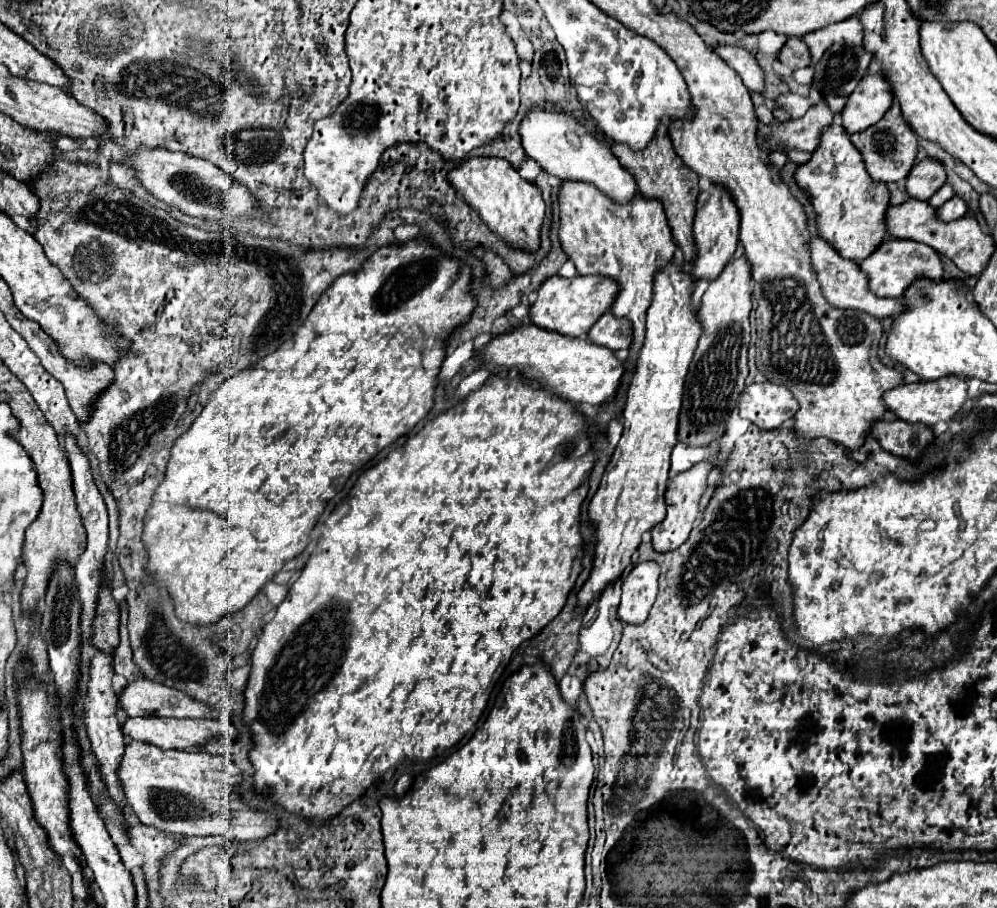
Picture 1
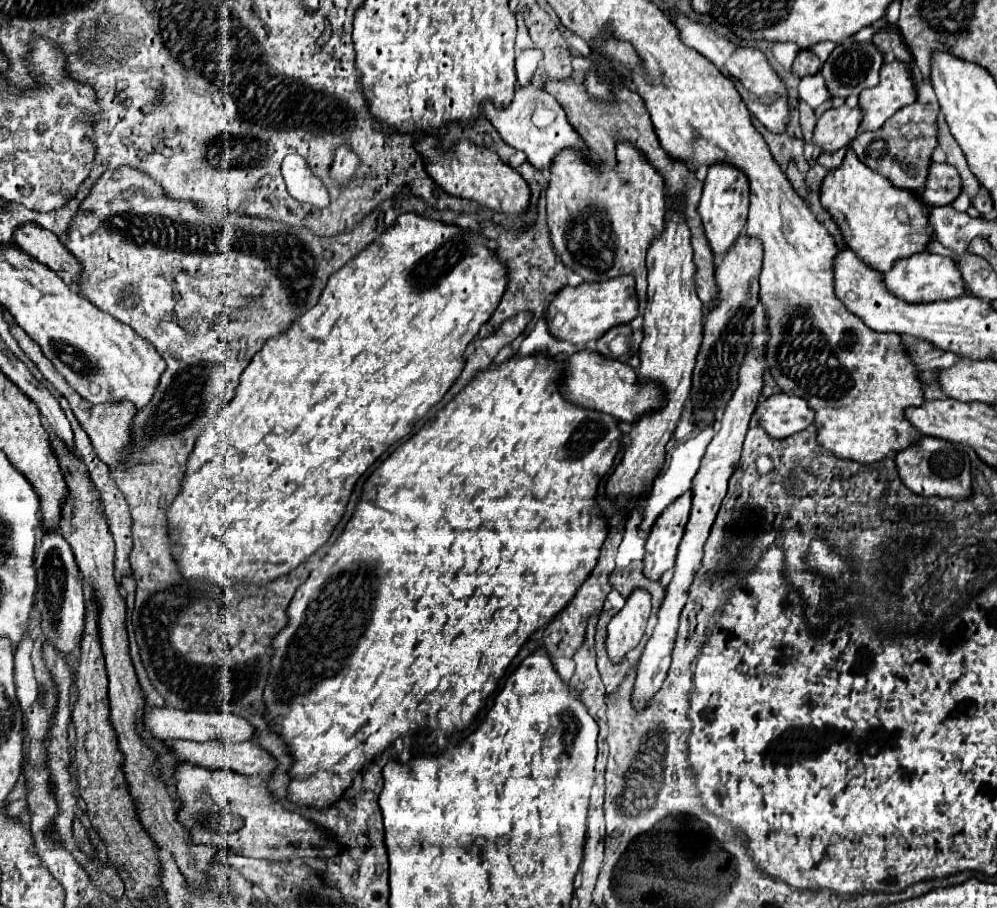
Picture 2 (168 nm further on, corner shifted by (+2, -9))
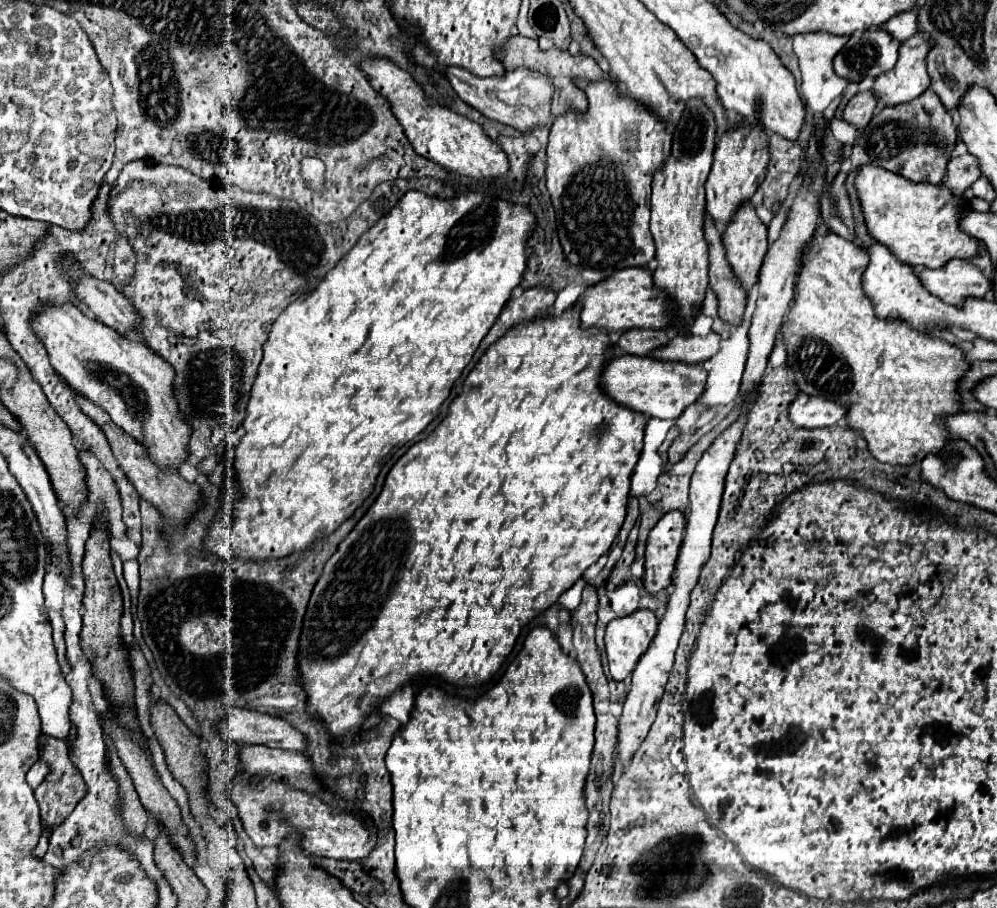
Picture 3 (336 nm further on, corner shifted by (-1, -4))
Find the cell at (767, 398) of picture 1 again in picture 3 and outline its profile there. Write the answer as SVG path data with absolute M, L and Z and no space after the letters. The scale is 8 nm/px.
M799 394L787 408L789 420L797 428L823 428L837 424L845 416L845 408L819 396Z

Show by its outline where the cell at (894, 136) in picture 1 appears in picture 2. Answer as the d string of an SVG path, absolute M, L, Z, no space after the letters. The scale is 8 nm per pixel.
M916 101L894 113L880 129L858 133L858 137L852 141L852 149L864 165L888 177L896 187L924 191L928 169L932 163L932 151L938 145L936 117L938 117L936 103L924 105Z

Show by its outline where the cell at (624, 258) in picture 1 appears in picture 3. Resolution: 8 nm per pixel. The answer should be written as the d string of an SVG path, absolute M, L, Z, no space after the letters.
M577 82L589 98L589 110L585 116L575 114L575 112L567 112L563 116L557 116L553 120L551 132L549 132L549 146L547 146L547 190L551 194L551 202L555 208L555 218L557 218L557 232L559 232L559 240L563 246L563 252L567 256L567 260L579 268L593 268L599 270L601 274L609 276L615 270L623 270L629 266L641 266L645 268L649 264L649 260L655 256L655 246L651 240L651 232L649 232L649 200L651 200L651 180L655 176L657 170L663 170L665 164L665 154L671 154L671 132L665 128L665 124L661 124L659 120L655 120L655 116L647 114L643 104L631 100L629 96L621 94L615 90L615 84L611 82Z

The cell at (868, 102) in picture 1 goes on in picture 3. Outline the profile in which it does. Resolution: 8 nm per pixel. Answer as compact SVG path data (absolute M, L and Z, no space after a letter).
M919 34L901 44L895 68L879 76L873 84L879 108L911 102L929 88L931 78L925 68L927 48L931 48L931 44L927 44L927 40L923 40Z

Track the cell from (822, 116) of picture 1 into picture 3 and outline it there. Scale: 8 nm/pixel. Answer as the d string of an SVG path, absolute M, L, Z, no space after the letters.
M859 92L845 106L843 120L853 124L857 130L863 130L869 124L869 120L873 118L875 108L877 108L877 100L875 100L873 92Z

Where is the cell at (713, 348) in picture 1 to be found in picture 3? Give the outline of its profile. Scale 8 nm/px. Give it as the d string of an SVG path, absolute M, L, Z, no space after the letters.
M745 202L737 210L735 218L723 232L723 246L735 278L749 294L749 290L757 284L757 276L769 248L767 226L759 220L751 202Z

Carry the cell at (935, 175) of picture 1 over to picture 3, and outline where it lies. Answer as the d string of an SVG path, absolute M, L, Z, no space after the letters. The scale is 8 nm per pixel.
M965 154L959 158L951 158L947 164L945 180L941 182L945 188L951 188L955 196L963 196L965 190L981 176L981 170L977 166L975 156Z

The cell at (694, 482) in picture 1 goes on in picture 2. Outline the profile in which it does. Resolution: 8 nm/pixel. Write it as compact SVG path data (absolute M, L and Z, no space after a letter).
M690 493L678 497L656 519L648 535L646 555L644 555L644 575L648 579L658 581L668 569L674 567L676 549L680 545L690 515L690 501L692 501Z

